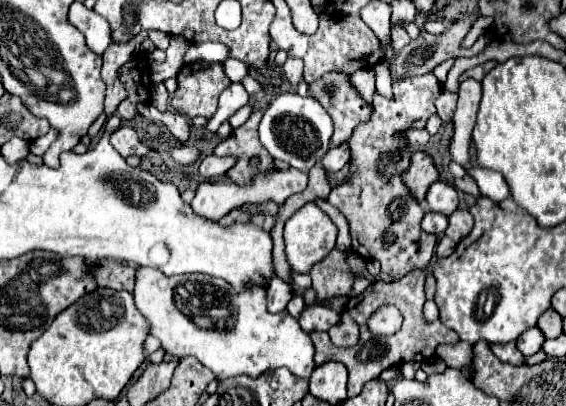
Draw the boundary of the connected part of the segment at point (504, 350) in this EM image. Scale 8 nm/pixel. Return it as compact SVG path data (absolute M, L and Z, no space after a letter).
M515 342L505 344L505 346L493 344L491 350L493 350L493 354L495 354L499 360L503 360L503 362L509 362L509 364L513 364L513 366L523 366L523 364L525 364L525 356L517 350Z

